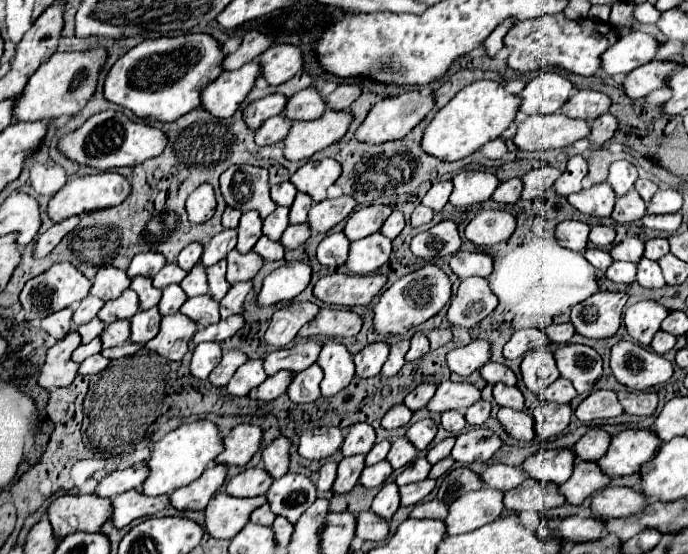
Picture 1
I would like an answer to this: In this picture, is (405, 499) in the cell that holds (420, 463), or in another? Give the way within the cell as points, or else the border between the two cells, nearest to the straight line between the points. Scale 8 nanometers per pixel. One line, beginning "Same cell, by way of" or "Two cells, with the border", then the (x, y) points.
Two cells, with the border (399, 488), (403, 487), (404, 485), (425, 481), (428, 478)

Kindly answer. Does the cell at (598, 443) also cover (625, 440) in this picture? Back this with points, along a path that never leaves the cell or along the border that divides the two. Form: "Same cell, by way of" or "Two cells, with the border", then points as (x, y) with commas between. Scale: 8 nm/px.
Two cells, with the border (596, 462), (598, 461), (598, 459), (601, 459), (606, 454), (606, 451), (608, 451), (609, 442), (611, 441), (611, 435)

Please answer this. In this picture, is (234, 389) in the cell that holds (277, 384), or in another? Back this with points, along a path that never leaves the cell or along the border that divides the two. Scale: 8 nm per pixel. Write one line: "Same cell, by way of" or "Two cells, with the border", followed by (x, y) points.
Two cells, with the border (249, 396), (252, 389), (264, 383), (269, 376)

